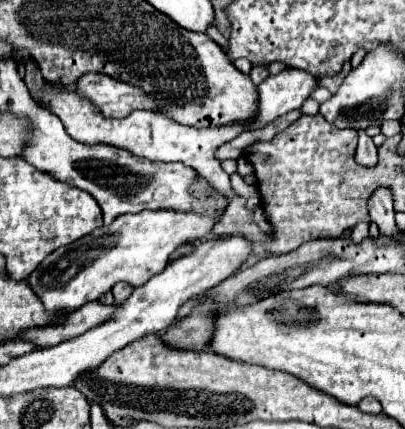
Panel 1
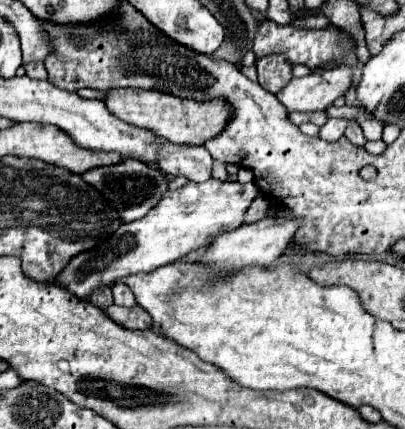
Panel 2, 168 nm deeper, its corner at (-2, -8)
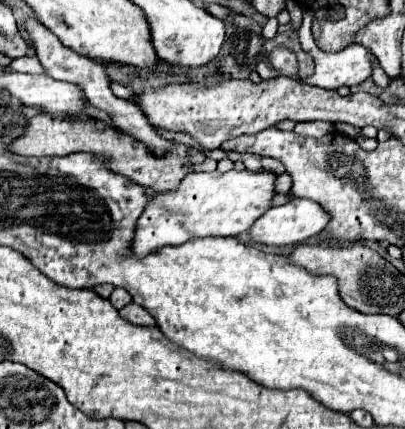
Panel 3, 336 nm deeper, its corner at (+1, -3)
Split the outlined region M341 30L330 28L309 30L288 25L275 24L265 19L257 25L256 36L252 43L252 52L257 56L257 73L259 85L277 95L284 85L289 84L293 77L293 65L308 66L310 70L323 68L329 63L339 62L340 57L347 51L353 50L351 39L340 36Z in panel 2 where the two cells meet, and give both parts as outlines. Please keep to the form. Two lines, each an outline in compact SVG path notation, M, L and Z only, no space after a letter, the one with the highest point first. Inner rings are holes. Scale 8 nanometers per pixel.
M265 19L257 25L252 52L257 58L275 54L286 55L292 65L305 64L310 70L314 71L323 68L326 64L339 62L342 55L353 50L351 39L341 37L340 32L341 30L330 28L330 26L324 29L309 30L296 28L291 23L280 25Z
M268 55L258 58L256 63L259 85L277 95L284 85L289 84L293 77L293 65L286 55Z

